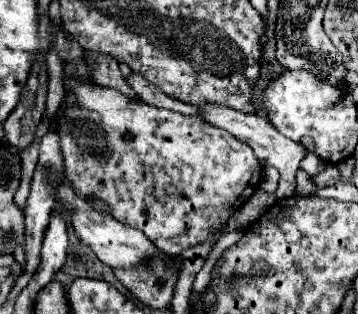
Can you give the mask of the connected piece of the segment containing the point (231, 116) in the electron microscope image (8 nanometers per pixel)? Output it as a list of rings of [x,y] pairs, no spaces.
[[[205,104],[205,106],[197,106],[197,110],[201,112],[201,118],[207,120],[207,124],[213,124],[221,130],[227,130],[229,134],[237,136],[239,140],[243,140],[245,144],[249,144],[255,152],[255,156],[269,166],[275,166],[281,172],[281,180],[279,180],[279,188],[277,188],[277,198],[289,198],[291,190],[295,190],[295,172],[301,164],[301,160],[305,158],[305,148],[285,136],[281,136],[281,132],[277,132],[277,128],[273,128],[273,124],[269,124],[269,120],[265,116],[259,114],[247,114],[247,112],[235,112],[233,108],[225,108],[219,104]]]

